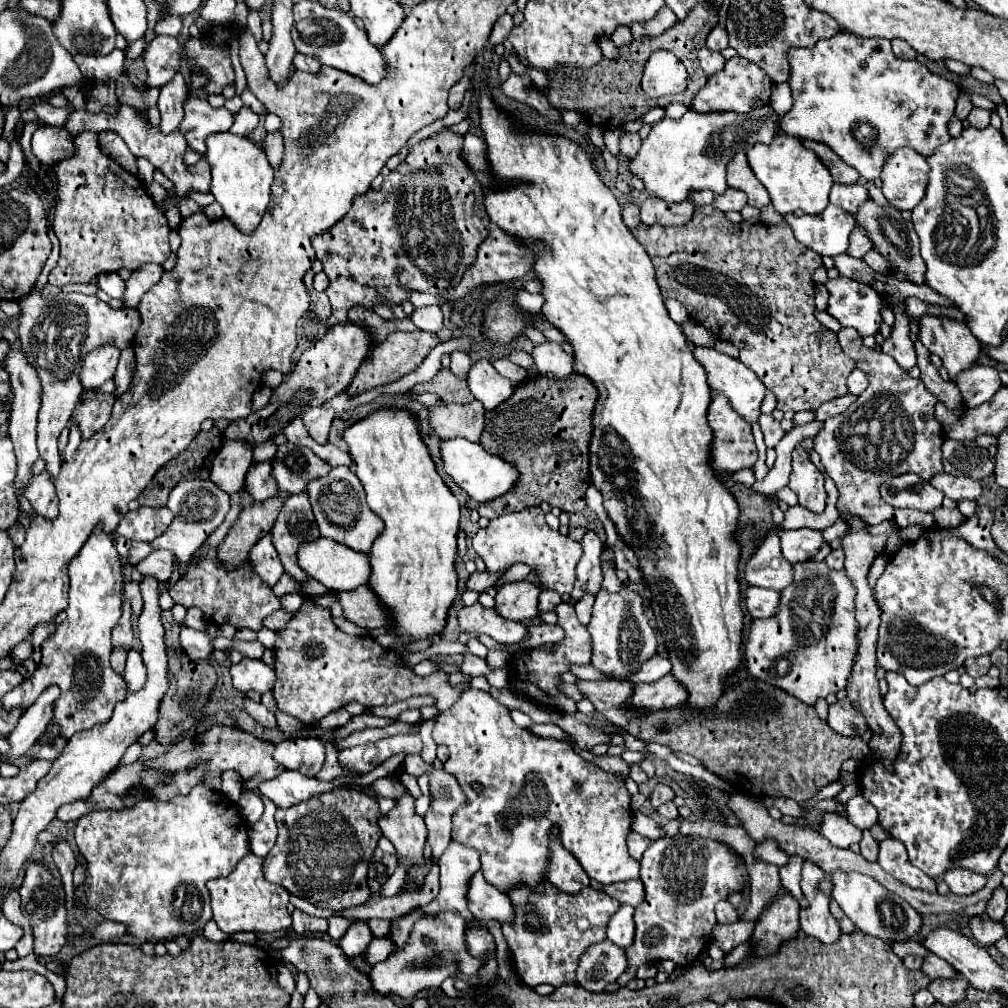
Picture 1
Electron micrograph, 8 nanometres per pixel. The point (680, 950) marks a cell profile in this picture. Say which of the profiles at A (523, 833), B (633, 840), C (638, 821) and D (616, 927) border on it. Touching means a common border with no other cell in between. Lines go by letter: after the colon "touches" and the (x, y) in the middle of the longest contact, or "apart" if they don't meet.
A: touches (638, 868)
B: touches (645, 850)
C: touches (658, 837)
D: touches (634, 928)

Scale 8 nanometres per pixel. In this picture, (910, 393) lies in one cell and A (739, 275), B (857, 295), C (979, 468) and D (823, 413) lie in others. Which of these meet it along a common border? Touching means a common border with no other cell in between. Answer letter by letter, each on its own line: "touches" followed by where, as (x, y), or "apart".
A: touches (844, 351)
B: touches (855, 329)
C: touches (941, 455)
D: touches (840, 413)

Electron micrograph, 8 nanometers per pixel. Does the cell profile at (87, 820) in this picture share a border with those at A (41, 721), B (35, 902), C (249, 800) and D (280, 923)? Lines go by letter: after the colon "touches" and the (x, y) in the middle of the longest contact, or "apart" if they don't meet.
A: apart
B: apart
C: touches (240, 815)
D: touches (221, 877)

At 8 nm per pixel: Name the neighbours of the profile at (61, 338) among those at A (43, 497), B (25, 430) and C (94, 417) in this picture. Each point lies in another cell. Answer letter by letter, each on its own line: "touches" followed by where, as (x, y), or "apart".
A: touches (49, 475)
B: touches (41, 397)
C: touches (72, 413)

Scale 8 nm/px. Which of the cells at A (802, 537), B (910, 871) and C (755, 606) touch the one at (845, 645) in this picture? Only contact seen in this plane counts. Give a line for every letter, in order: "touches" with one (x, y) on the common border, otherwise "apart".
A: touches (803, 561)
B: apart
C: touches (774, 611)

